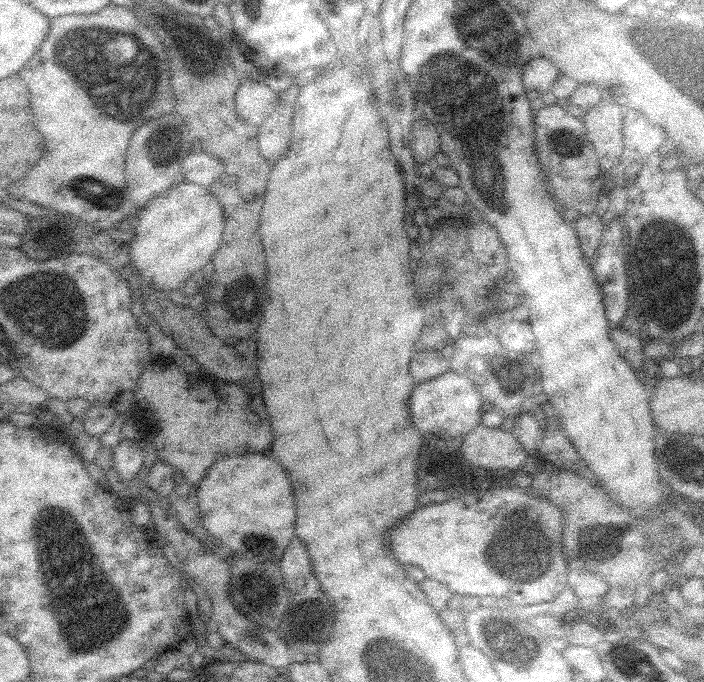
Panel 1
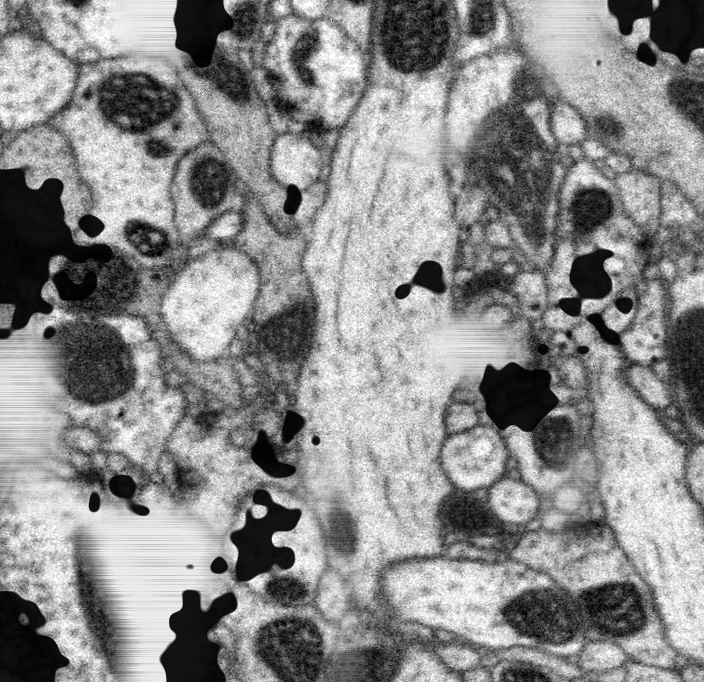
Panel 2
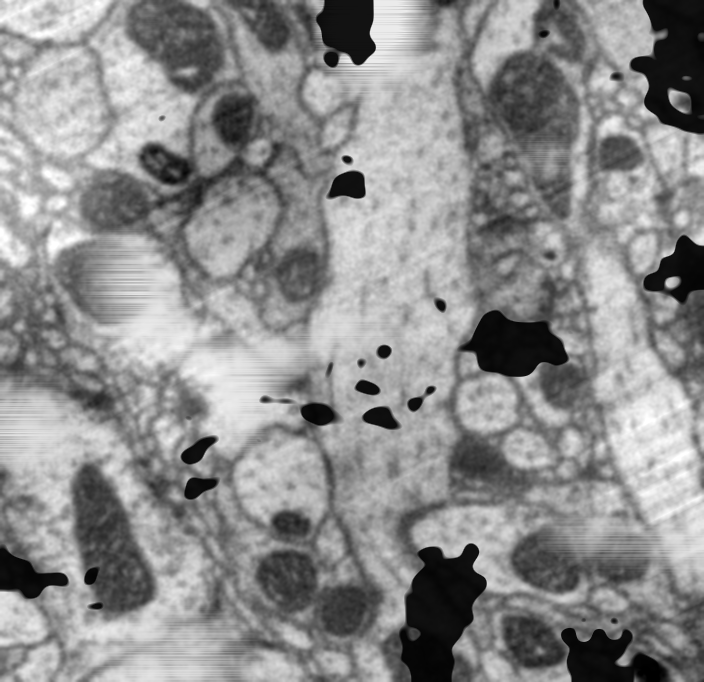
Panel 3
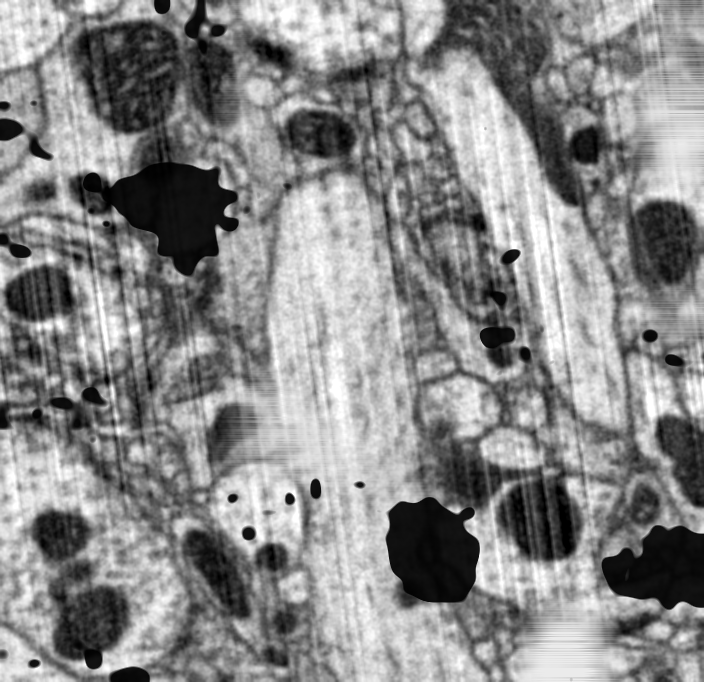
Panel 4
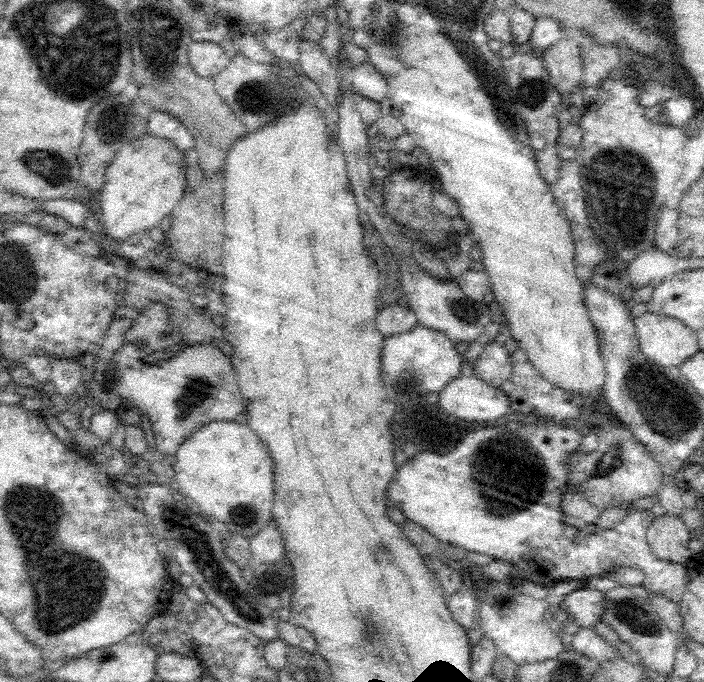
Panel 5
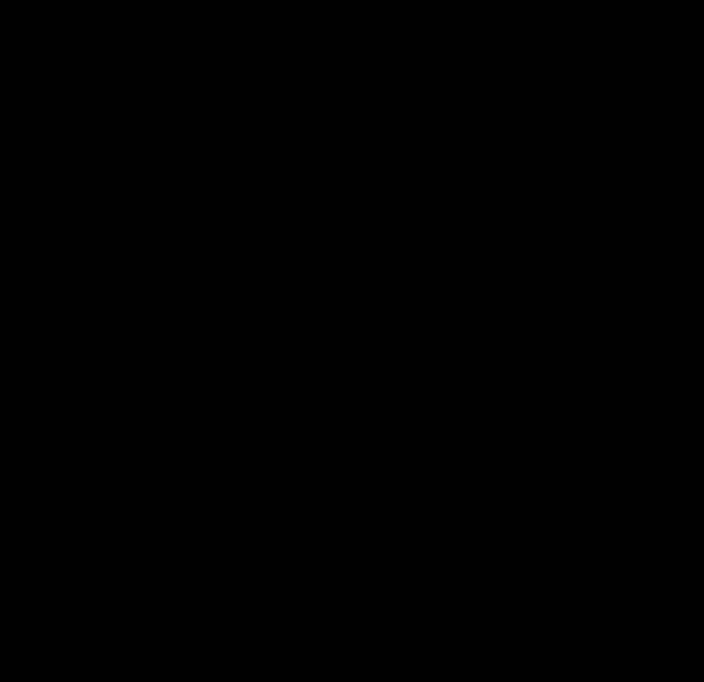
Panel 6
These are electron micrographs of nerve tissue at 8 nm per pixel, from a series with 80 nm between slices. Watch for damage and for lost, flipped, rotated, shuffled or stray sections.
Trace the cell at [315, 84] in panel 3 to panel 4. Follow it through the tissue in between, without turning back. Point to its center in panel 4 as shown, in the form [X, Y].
[259, 90]

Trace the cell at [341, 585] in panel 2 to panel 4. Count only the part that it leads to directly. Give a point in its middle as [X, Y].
[293, 589]

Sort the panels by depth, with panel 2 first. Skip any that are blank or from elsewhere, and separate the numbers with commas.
2, 3, 1, 5, 4

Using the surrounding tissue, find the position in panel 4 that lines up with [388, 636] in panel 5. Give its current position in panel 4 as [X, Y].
[408, 681]

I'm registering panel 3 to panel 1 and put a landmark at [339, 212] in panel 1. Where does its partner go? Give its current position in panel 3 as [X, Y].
[401, 203]

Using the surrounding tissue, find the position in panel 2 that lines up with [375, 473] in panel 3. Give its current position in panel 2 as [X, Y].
[372, 535]

